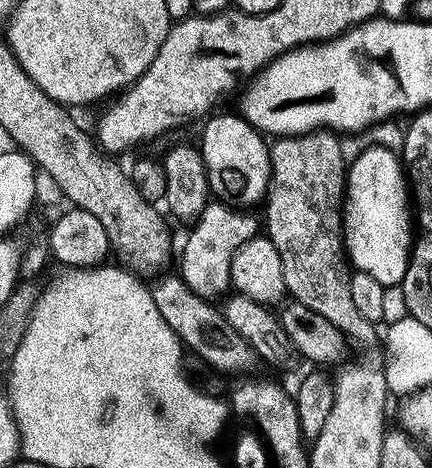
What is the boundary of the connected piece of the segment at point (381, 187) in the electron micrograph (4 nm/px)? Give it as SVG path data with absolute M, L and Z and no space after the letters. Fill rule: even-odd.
M384 155L367 157L351 173L352 182L347 182L340 207L340 243L345 266L357 278L378 283L386 291L404 284L410 256L410 197L401 170L391 164L395 165Z

